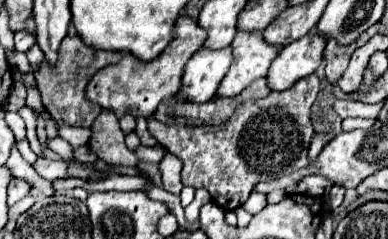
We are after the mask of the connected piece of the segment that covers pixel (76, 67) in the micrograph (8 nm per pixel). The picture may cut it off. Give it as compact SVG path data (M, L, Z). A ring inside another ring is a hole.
M70 26L70 32L68 32L68 38L64 38L64 42L60 44L60 62L56 64L56 70L52 70L52 66L48 66L46 62L42 64L42 68L36 74L36 82L38 82L38 90L42 94L42 104L46 108L46 112L50 114L50 118L62 126L62 124L68 124L68 126L92 126L92 122L98 118L98 114L102 112L100 106L92 106L92 102L88 102L84 98L84 86L88 84L88 80L104 66L108 64L114 64L122 58L122 54L116 54L112 50L92 50L90 46L84 46L84 42L80 42L80 38L76 38L76 30L72 30Z

